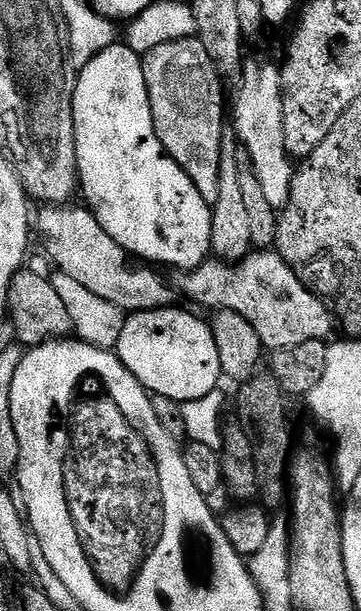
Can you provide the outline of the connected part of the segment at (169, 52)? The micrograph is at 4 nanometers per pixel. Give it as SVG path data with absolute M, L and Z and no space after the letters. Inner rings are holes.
M197 36L161 43L154 51L143 54L142 60L154 131L168 157L190 175L190 183L198 187L198 195L212 205L218 199L222 139L226 135L226 93L224 97L220 86L222 74Z

